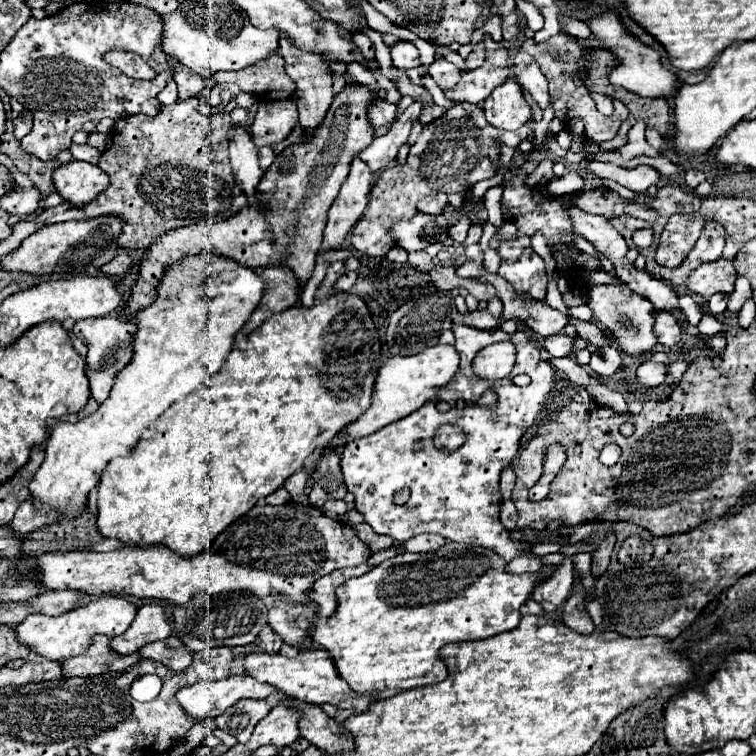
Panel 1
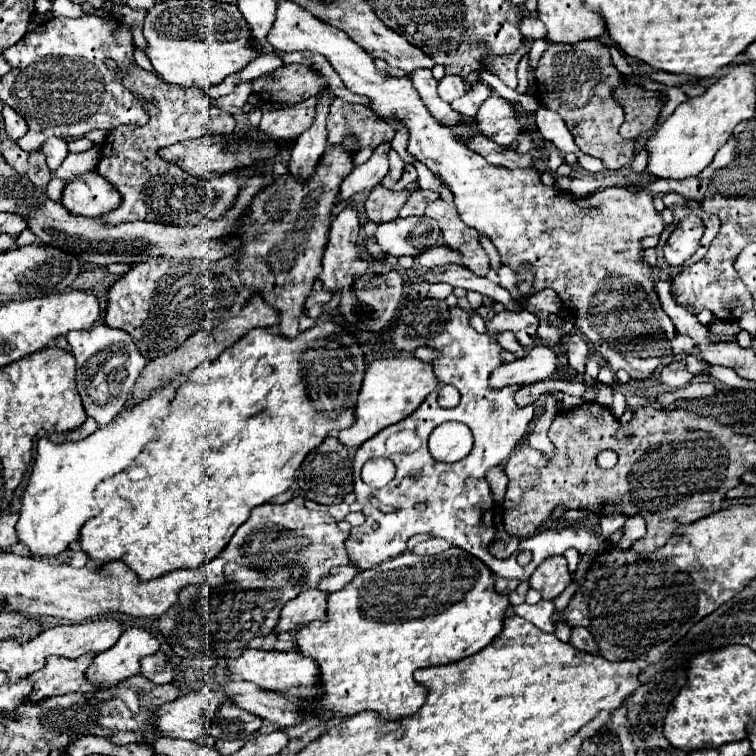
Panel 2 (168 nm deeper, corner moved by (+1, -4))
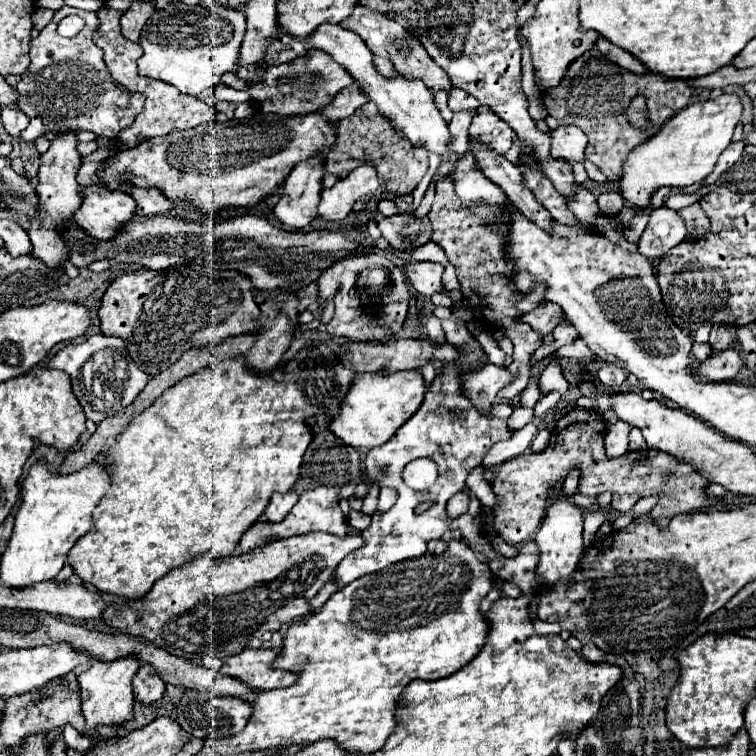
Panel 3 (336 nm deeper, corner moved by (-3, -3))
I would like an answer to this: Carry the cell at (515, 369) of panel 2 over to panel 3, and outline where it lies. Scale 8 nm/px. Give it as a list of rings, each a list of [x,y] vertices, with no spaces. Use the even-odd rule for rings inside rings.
[[[485,364],[469,382],[465,384],[465,390],[469,390],[469,398],[481,406],[481,410],[489,410],[489,406],[495,402],[495,396],[499,390],[509,386],[517,376],[511,374],[505,366],[495,366],[495,364]]]

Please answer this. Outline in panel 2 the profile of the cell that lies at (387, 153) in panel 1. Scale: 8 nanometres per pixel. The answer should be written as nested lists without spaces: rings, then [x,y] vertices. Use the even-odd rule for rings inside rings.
[[[381,145],[373,151],[373,155],[369,157],[369,161],[365,161],[363,165],[355,167],[341,183],[339,189],[339,201],[347,201],[351,199],[355,193],[361,191],[371,191],[371,187],[377,187],[383,177],[389,171],[387,165],[387,153],[389,153],[389,145]]]

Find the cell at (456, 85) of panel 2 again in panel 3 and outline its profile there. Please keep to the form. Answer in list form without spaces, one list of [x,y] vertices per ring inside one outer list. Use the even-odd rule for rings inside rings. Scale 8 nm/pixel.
[[[453,88],[449,92],[449,108],[453,112],[457,112],[457,110],[471,110],[471,108],[479,108],[479,106],[481,104],[477,102],[477,98],[473,98],[471,94],[467,94],[461,88]]]

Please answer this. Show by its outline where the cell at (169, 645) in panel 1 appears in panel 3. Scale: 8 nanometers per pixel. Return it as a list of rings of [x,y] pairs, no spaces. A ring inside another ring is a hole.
[[[143,664],[139,672],[133,678],[133,694],[143,704],[157,702],[165,692],[165,682],[159,678],[159,674],[153,670],[153,666]]]

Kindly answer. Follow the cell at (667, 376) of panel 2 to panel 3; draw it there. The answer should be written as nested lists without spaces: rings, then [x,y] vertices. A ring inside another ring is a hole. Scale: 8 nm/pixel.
[[[729,348],[709,356],[705,362],[699,362],[693,374],[701,378],[709,378],[711,382],[727,382],[737,376],[741,366],[743,366],[743,360],[739,352],[735,348]]]

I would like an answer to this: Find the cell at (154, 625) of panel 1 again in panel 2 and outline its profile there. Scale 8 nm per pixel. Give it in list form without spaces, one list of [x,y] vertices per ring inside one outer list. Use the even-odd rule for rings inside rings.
[[[141,627],[127,629],[119,641],[99,653],[91,667],[87,669],[87,681],[93,683],[97,689],[109,689],[117,683],[123,683],[125,679],[139,673],[141,665],[139,661],[147,655],[153,655],[159,651],[159,641]]]

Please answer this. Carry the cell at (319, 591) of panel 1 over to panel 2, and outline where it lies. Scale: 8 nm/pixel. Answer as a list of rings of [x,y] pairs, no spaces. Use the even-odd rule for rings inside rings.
[[[319,589],[301,591],[281,609],[281,619],[275,627],[275,633],[293,631],[315,619],[325,619],[325,613],[327,613],[327,593]]]

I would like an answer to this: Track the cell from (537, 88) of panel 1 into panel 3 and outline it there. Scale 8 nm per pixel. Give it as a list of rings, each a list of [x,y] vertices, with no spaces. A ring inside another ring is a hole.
[[[559,126],[549,132],[551,154],[555,158],[565,158],[567,162],[581,162],[585,158],[587,138],[577,126]]]

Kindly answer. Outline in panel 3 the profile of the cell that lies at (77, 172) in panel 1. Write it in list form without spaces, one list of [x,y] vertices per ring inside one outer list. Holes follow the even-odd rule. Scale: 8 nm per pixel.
[[[103,184],[87,186],[81,192],[81,206],[73,220],[93,238],[111,238],[121,224],[135,216],[135,200],[121,192],[109,190]]]

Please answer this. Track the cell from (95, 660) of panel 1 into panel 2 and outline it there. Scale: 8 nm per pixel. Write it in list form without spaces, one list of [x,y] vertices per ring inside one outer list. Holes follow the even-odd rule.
[[[83,655],[75,661],[49,657],[45,659],[45,667],[33,673],[29,679],[33,683],[33,691],[29,695],[29,703],[41,703],[41,699],[65,693],[87,693],[89,683],[85,679],[85,671],[95,655]]]

